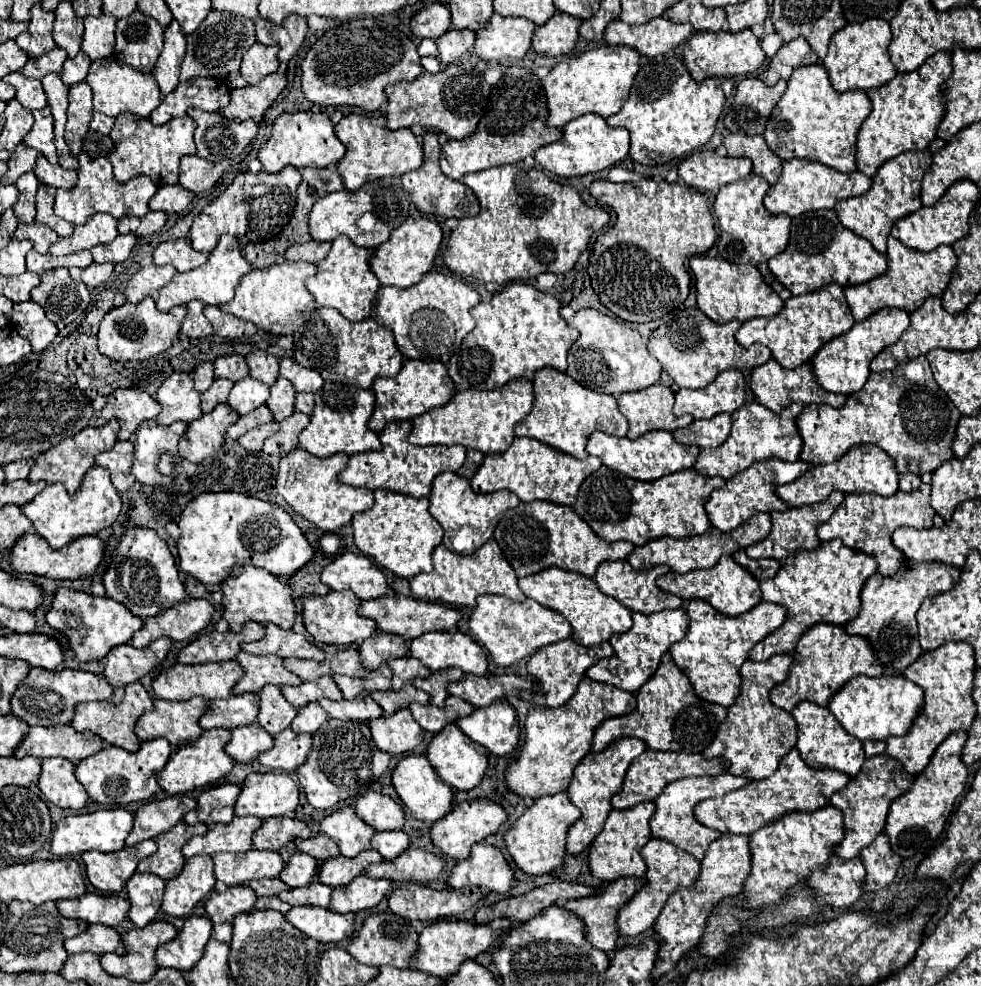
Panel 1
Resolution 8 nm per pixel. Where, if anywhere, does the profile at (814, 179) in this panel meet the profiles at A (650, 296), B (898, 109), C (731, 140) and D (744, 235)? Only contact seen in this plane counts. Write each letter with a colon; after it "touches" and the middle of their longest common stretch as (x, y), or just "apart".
A: apart
B: touches (863, 173)
C: touches (779, 175)
D: touches (768, 210)

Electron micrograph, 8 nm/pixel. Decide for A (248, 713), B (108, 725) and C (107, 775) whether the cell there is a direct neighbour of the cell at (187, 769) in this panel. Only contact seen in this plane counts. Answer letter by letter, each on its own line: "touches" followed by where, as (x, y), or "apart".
A: touches (218, 727)
B: apart
C: touches (161, 770)

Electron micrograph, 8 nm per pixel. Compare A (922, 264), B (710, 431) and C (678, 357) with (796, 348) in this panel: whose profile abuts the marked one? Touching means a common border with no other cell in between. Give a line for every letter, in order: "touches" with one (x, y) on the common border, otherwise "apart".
A: touches (848, 305)
B: apart
C: touches (751, 344)

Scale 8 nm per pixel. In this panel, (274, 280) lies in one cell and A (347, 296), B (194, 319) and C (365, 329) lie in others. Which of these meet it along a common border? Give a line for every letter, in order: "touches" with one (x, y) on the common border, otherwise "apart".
A: touches (309, 290)
B: apart
C: touches (305, 321)

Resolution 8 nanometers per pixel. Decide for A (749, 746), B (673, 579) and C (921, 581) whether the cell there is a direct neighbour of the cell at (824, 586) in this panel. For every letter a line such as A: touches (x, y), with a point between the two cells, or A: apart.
A: touches (770, 656)
B: touches (760, 590)
C: touches (860, 598)

